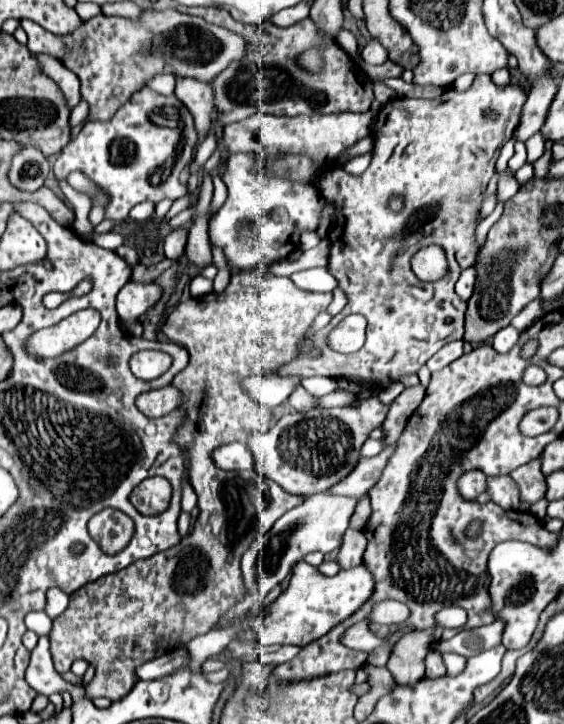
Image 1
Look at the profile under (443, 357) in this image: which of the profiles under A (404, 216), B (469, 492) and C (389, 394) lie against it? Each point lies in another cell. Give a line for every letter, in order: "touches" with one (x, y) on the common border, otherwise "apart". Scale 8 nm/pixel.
A: touches (441, 348)
B: apart
C: apart

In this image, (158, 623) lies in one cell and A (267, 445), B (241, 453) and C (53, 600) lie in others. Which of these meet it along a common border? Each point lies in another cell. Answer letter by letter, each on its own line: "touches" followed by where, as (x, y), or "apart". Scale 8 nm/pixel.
A: touches (285, 490)
B: touches (221, 468)
C: touches (64, 609)

